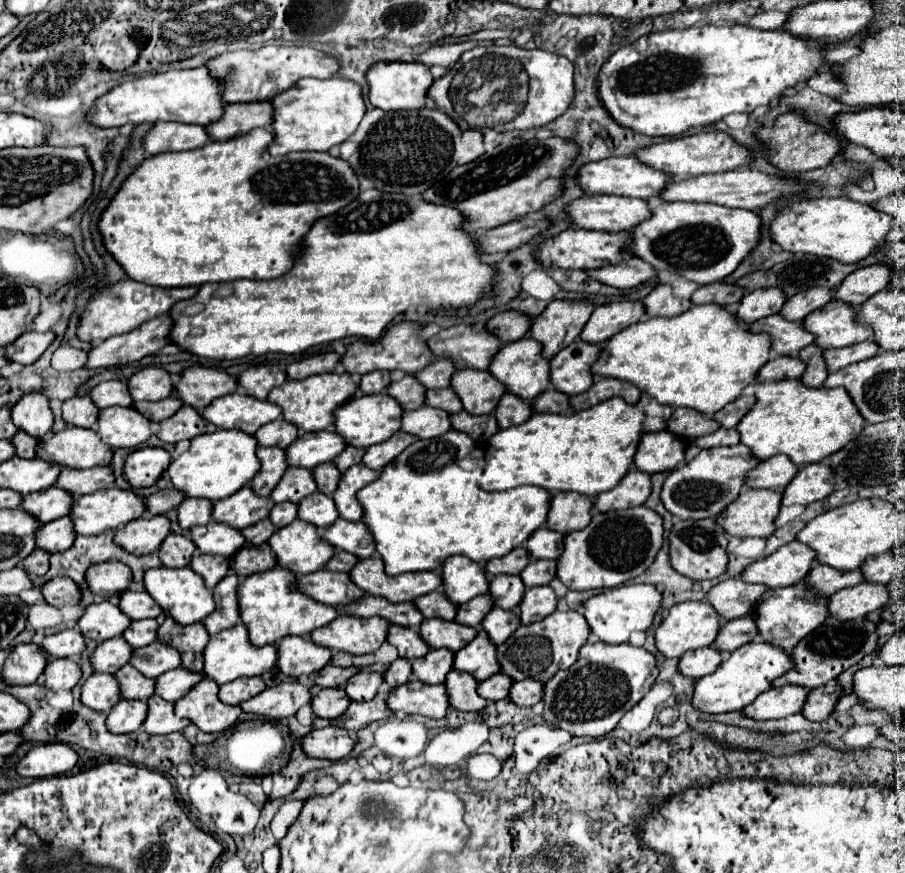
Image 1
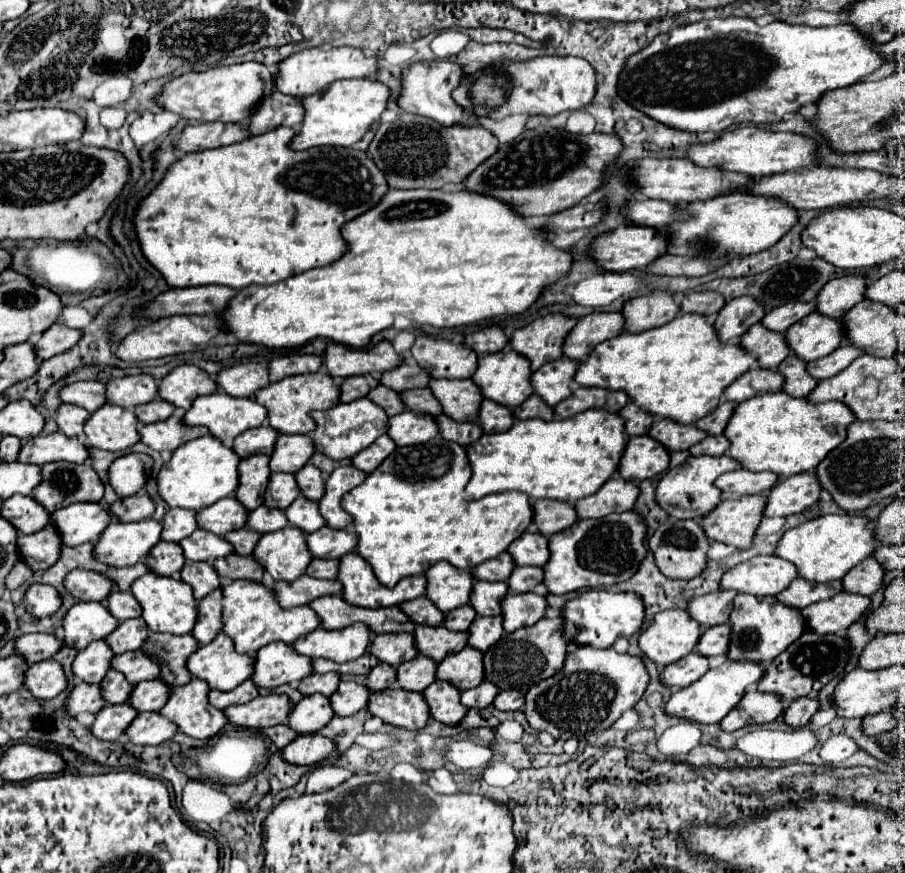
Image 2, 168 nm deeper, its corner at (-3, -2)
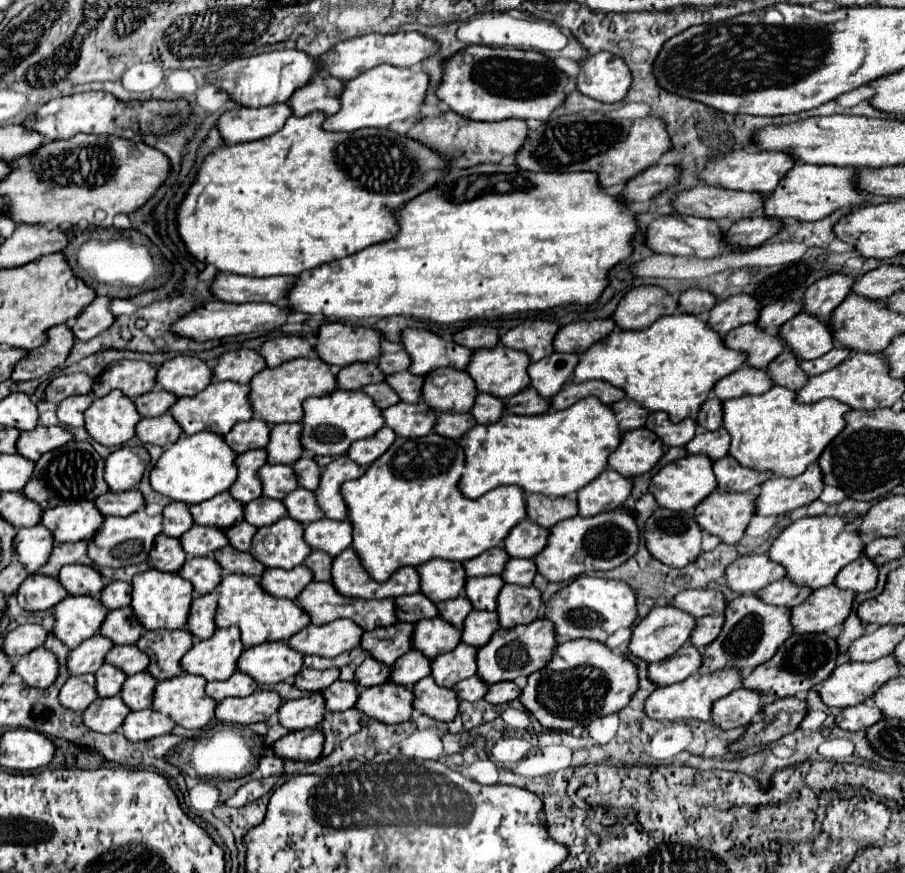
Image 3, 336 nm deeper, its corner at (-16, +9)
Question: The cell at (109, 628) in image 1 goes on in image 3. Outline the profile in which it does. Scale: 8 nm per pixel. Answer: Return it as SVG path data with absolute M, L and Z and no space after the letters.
M68 596L56 604L54 634L68 646L76 648L90 636L100 632L108 608L100 608L100 598L94 596Z

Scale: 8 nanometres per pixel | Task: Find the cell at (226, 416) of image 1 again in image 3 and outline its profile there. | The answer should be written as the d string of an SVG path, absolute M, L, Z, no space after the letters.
M216 380L210 386L206 386L200 394L190 396L190 398L180 398L172 406L170 412L172 412L174 420L182 426L182 430L184 430L182 436L190 436L190 434L196 434L200 430L210 430L210 432L216 432L216 434L224 436L232 430L232 426L236 422L250 420L254 416L252 402L248 400L248 392L250 392L250 386Z

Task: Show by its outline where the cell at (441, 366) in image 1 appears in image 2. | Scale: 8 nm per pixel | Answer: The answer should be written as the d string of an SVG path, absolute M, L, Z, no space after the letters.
M403 363L395 369L389 369L381 375L381 385L391 387L393 391L401 393L407 389L417 389L417 387L425 387L429 383L431 377L427 377L427 373L419 367L415 367L415 363Z

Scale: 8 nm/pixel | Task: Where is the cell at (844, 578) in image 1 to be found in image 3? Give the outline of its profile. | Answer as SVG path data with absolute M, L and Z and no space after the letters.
M782 578L774 584L768 584L766 588L762 588L760 592L756 592L766 604L774 604L774 606L786 606L786 608L794 608L796 604L804 602L806 596L812 594L810 588L796 588L796 584L792 584L792 580Z

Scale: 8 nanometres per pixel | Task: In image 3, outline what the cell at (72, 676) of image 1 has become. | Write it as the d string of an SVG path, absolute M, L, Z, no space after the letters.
M36 648L36 652L30 652L16 662L14 672L22 676L24 684L44 690L58 678L58 658L46 648Z

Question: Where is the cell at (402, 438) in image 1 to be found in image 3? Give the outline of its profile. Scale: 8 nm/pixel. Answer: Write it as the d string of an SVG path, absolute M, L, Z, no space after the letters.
M384 426L382 430L378 430L374 436L364 438L364 440L356 440L350 450L348 456L358 462L360 466L370 466L374 460L378 460L396 440L396 434L392 432L392 428Z

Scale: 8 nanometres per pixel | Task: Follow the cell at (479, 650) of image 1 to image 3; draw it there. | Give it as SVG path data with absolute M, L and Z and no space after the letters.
M458 644L452 652L440 654L432 660L432 676L436 684L454 688L456 682L476 674L476 648L470 644Z

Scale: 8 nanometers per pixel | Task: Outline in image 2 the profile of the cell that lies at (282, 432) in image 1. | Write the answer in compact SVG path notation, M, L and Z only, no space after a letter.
M261 425L261 427L255 427L255 429L249 429L249 431L243 431L241 435L235 437L233 441L233 451L245 459L249 455L255 455L255 453L263 453L263 455L271 455L271 447L275 443L279 433L273 431L273 427L269 425Z

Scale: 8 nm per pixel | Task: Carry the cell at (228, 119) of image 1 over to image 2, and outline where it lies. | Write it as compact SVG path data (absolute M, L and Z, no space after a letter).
M275 91L275 95L271 95L271 99L263 99L259 109L255 111L251 121L251 135L267 133L277 127L301 129L303 117L305 117L305 109L299 97L291 97Z

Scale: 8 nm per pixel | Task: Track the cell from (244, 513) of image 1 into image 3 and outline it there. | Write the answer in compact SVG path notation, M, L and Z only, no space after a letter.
M220 492L220 496L204 500L204 504L194 504L190 506L190 512L196 524L214 526L220 530L244 520L244 506L238 500L232 500L230 492Z

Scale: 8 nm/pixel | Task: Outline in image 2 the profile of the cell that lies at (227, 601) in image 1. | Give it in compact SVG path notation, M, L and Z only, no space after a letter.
M215 589L197 603L197 619L191 635L199 641L199 645L211 643L211 639L215 639L215 635L221 633L223 619L221 619L219 599L221 599L221 589Z

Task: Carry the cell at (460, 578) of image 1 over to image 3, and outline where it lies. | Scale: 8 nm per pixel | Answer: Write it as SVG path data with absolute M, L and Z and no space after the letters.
M430 560L428 564L420 564L416 570L420 574L420 590L434 602L452 600L464 592L466 572L462 562Z

